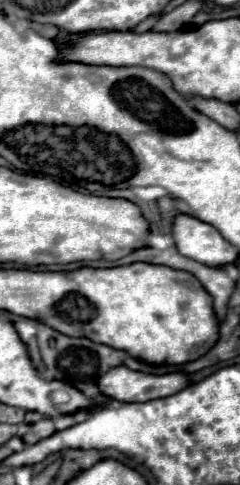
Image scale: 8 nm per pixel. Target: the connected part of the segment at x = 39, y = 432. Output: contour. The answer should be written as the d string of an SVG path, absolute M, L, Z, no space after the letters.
M44 417L42 421L34 423L34 425L30 427L30 431L28 431L28 433L24 433L24 435L22 435L22 441L24 441L26 445L34 445L34 443L38 443L38 441L42 441L42 439L50 437L52 433L54 433L54 423L52 423L52 419Z

